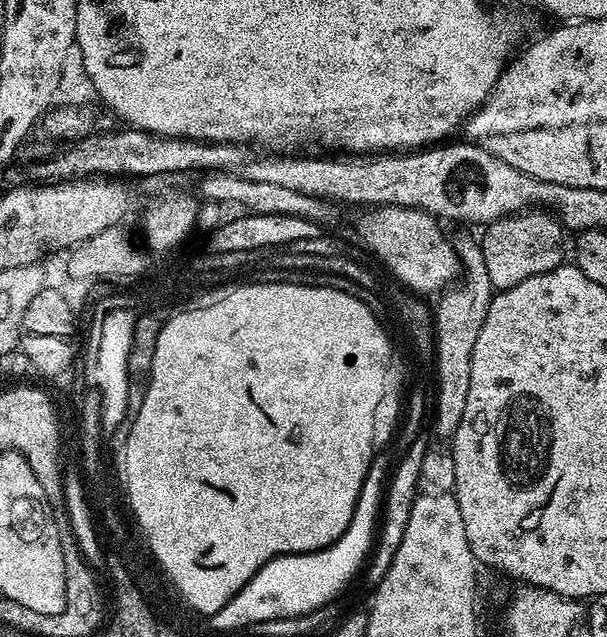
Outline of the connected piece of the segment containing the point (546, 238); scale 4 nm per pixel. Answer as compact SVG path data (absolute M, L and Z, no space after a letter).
M535 208L522 214L511 214L490 223L481 237L485 269L489 280L496 291L513 288L529 276L541 276L553 268L564 265L563 234L565 227L554 213Z

